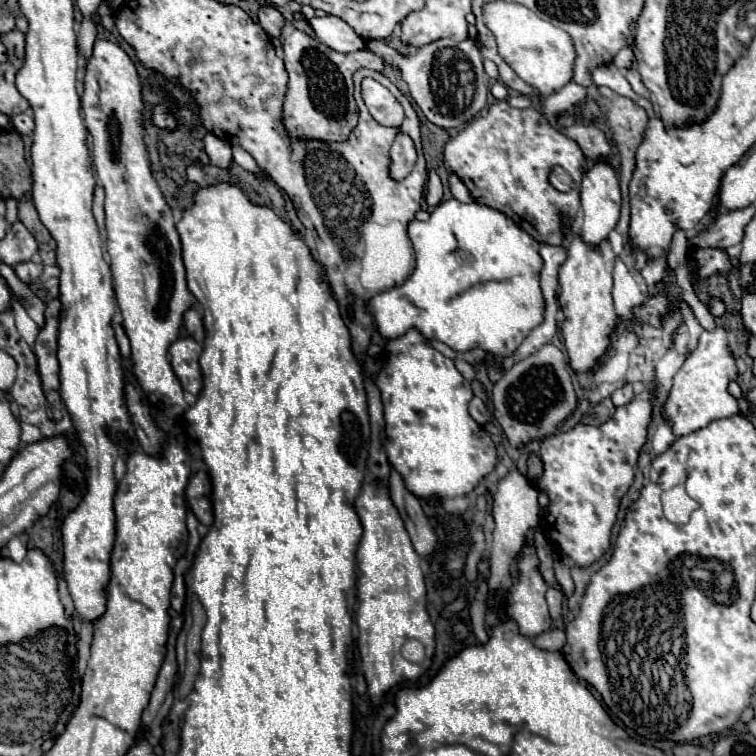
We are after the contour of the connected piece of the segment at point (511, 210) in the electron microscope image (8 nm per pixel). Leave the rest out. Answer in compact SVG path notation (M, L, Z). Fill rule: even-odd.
M507 101L493 103L487 115L471 121L445 143L443 161L445 169L465 183L477 203L505 213L539 243L563 245L561 217L573 221L577 215L579 187L587 171L587 159L579 145L551 125L541 111L515 109ZM557 165L573 177L577 191L561 193L549 183L549 175Z

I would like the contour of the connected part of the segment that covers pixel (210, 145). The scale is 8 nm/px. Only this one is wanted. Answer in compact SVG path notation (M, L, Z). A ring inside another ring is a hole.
M207 133L207 137L205 137L205 151L207 151L211 163L215 163L219 167L227 167L231 161L231 145L225 143L223 139L215 137L213 133Z

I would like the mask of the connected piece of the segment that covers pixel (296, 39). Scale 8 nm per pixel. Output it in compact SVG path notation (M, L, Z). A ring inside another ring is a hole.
M293 31L283 43L285 69L289 73L283 121L291 137L315 137L323 141L345 141L357 125L359 109L353 97L353 73L361 67L379 71L379 61L369 49L355 53L337 53L303 31Z

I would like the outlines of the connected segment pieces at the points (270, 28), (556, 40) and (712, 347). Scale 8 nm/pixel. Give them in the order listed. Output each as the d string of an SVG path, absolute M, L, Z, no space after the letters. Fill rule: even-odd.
M263 5L259 9L259 25L269 37L279 37L283 27L283 15L273 5Z
M495 1L485 5L483 9L487 27L495 33L499 43L499 55L515 69L515 73L537 87L543 97L559 91L563 85L571 81L571 67L575 59L575 49L571 37L563 33L559 27L539 19L523 5Z
M717 327L715 331L703 331L697 349L685 359L683 367L673 377L673 387L663 405L663 417L671 423L677 437L693 433L695 429L701 429L715 419L739 413L737 399L733 399L727 391L729 381L737 379L737 365L727 351L727 345L729 341L725 337L725 329Z

